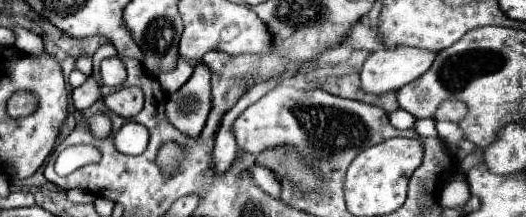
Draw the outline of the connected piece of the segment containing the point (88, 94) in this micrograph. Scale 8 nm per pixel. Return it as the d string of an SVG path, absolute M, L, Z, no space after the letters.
M88 77L86 83L82 87L74 89L74 93L72 93L72 101L78 111L84 111L86 107L94 105L98 99L100 99L100 89L98 89L98 83L94 81L94 77Z

